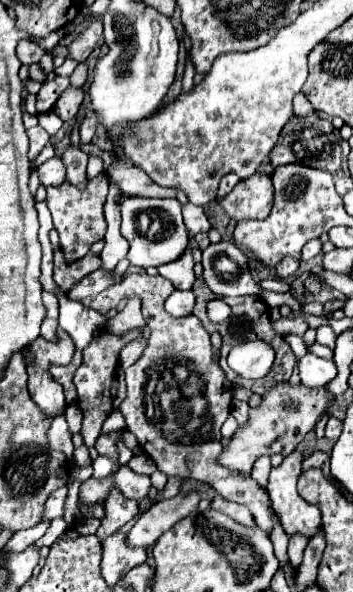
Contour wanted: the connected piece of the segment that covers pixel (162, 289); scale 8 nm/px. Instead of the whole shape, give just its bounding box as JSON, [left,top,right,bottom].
[82,272,274,532]

